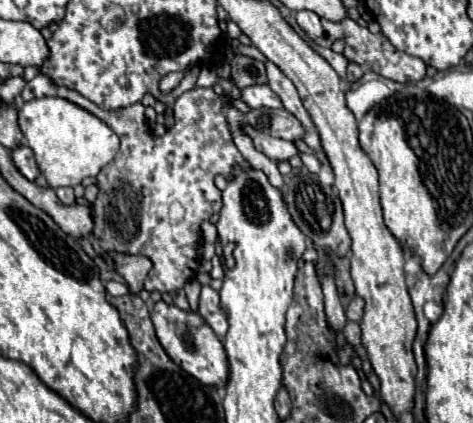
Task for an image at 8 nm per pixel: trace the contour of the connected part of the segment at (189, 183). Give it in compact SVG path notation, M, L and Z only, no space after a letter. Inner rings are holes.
M38 74L34 80L30 80L22 90L22 100L28 102L32 98L44 98L44 96L58 96L74 102L76 106L88 110L90 114L104 120L120 138L120 150L114 156L114 160L104 166L98 174L98 186L100 186L100 198L104 206L104 214L94 214L94 238L92 246L106 256L108 250L120 250L128 254L142 254L148 256L154 262L154 268L150 270L144 288L148 292L174 292L180 290L188 280L192 280L200 266L198 248L202 246L202 234L200 224L209 220L214 212L220 212L220 190L214 186L214 178L222 174L226 180L232 178L232 168L250 166L248 160L238 152L238 148L232 142L232 134L224 116L224 106L220 96L212 88L192 88L184 92L174 102L174 126L166 130L164 136L154 136L146 124L144 118L144 106L132 104L118 110L100 110L94 102L80 96L74 90L56 86L48 76ZM136 194L140 194L140 210L138 210L138 230L136 230Z

